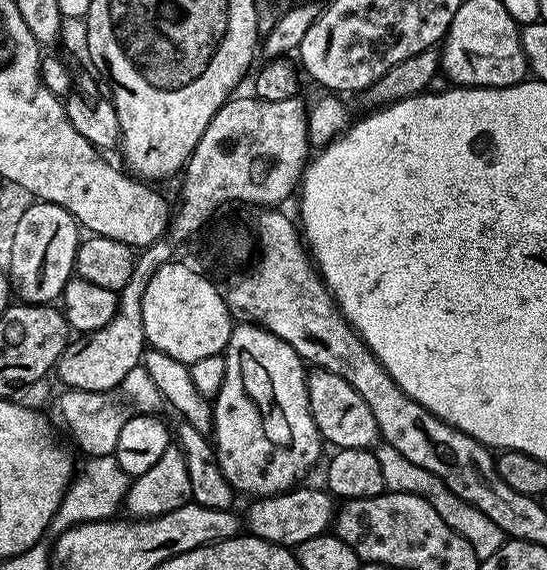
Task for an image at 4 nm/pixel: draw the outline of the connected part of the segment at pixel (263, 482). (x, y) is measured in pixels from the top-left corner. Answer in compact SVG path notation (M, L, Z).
M258 323L232 326L225 352L225 381L221 393L213 400L213 446L221 473L225 473L236 492L243 494L244 491L250 497L279 495L302 484L306 480L303 478L314 469L325 448L325 440L309 409L308 374L303 358L266 327Z

